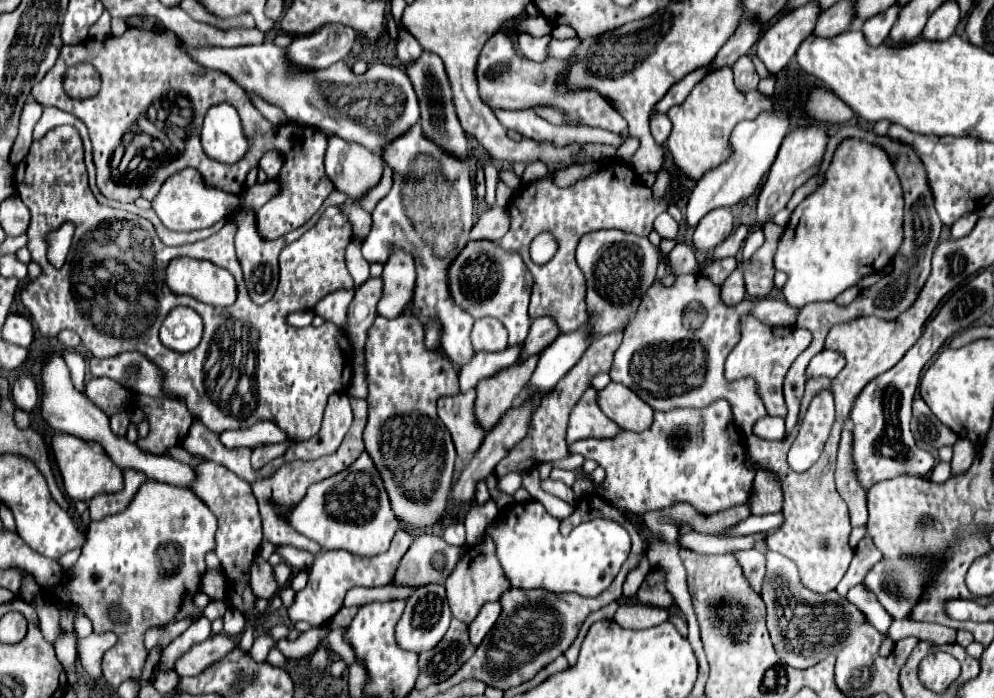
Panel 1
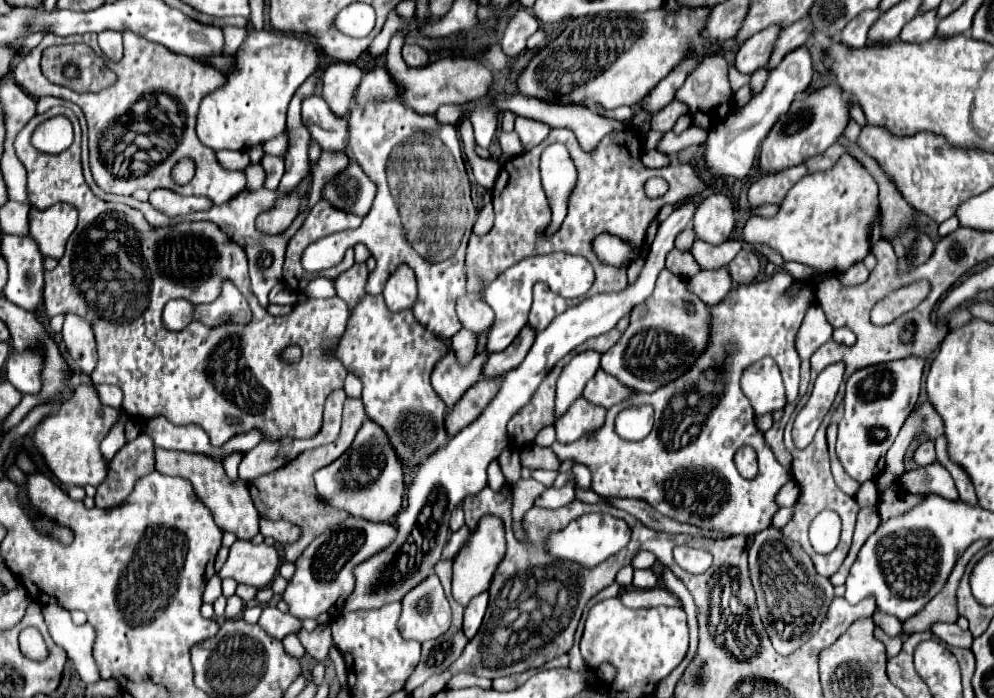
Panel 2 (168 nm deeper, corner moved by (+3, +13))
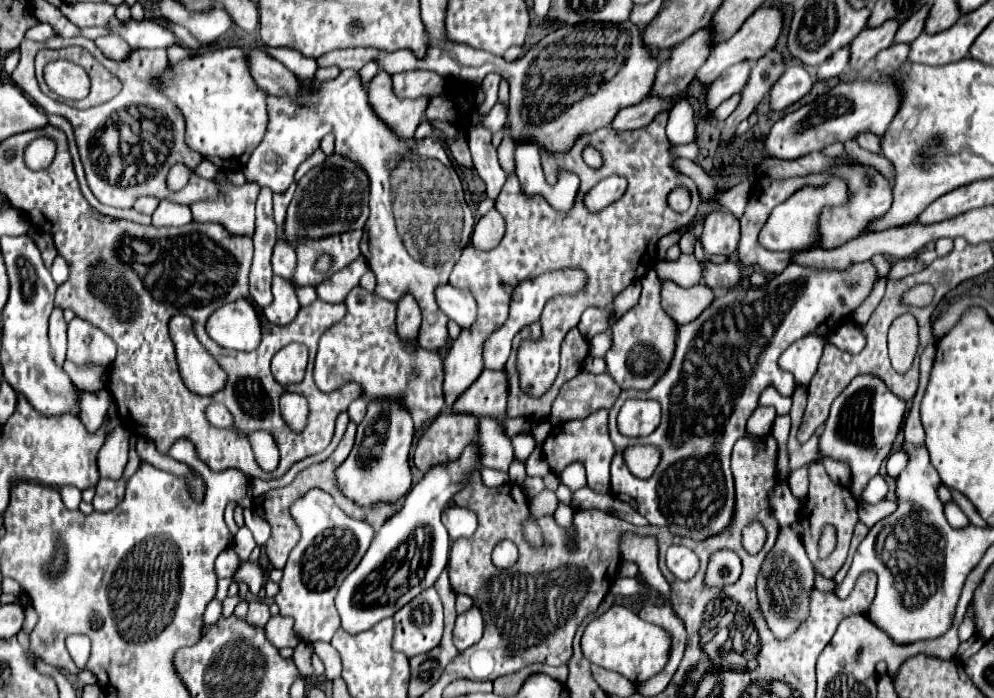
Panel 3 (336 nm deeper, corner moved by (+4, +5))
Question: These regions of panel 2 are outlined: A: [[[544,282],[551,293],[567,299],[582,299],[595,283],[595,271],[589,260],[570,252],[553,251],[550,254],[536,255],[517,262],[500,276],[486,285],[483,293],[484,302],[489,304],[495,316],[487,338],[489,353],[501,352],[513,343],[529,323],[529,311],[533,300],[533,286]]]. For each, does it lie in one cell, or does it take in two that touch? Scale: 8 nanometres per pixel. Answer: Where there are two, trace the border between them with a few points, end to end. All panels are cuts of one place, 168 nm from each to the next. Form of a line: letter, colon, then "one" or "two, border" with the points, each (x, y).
A: one

